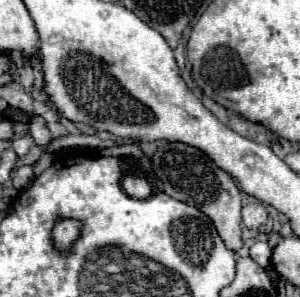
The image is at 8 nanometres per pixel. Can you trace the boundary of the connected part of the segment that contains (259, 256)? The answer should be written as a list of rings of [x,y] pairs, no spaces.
[[[256,243],[250,247],[250,257],[260,265],[260,267],[268,267],[270,265],[270,255],[272,255],[272,249],[264,243]]]

